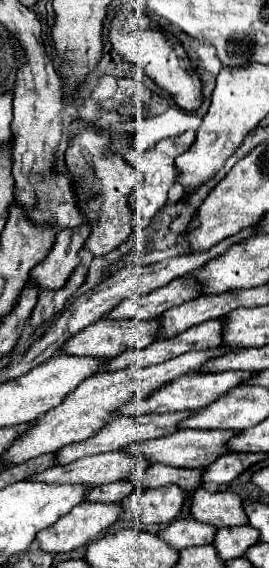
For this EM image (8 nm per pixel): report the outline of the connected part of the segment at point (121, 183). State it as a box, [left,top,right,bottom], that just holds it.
[65,127,135,255]

